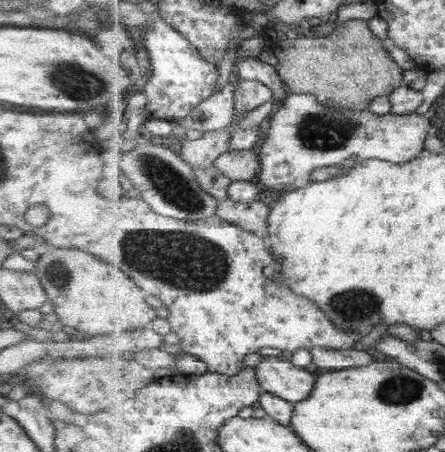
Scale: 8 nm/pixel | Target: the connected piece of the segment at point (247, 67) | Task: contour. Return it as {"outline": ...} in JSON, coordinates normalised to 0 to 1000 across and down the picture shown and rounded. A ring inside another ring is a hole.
{"outline":[[[580,124],[575,128],[542,128],[533,139],[539,177],[573,175],[602,188],[616,201],[616,219],[622,228],[634,228],[652,212],[654,201],[627,170],[618,146],[587,135]]]}

